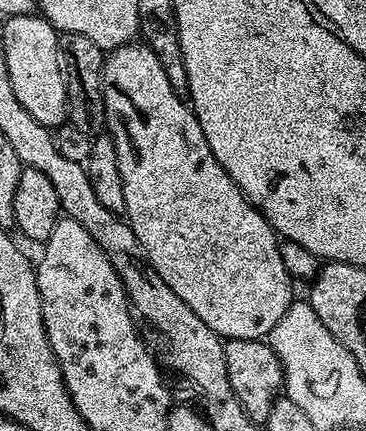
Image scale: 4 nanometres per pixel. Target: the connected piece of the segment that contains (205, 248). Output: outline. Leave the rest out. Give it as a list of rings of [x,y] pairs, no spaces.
[[[138,40],[109,51],[102,64],[102,99],[106,109],[104,126],[108,137],[114,142],[116,164],[120,164],[120,176],[124,180],[124,217],[132,232],[136,232],[136,240],[140,240],[140,248],[146,253],[146,259],[150,261],[152,268],[156,268],[156,272],[160,272],[160,280],[164,280],[164,284],[168,284],[168,288],[172,288],[172,292],[176,292],[176,296],[180,296],[180,300],[184,300],[184,304],[188,304],[188,308],[192,308],[192,312],[196,312],[196,316],[200,316],[200,320],[204,320],[204,324],[208,324],[208,328],[212,328],[212,332],[216,332],[219,338],[265,339],[272,332],[272,328],[276,328],[280,316],[288,312],[295,297],[294,290],[290,287],[293,286],[292,280],[284,268],[284,260],[280,260],[280,239],[264,215],[243,196],[242,189],[234,183],[232,176],[228,176],[228,172],[220,168],[216,156],[212,156],[212,148],[208,148],[208,140],[204,140],[204,132],[200,132],[200,124],[193,109],[184,99],[176,96],[176,92],[172,92],[172,84],[168,84],[168,76],[160,60],[156,60],[156,52],[152,52],[152,48]]]

